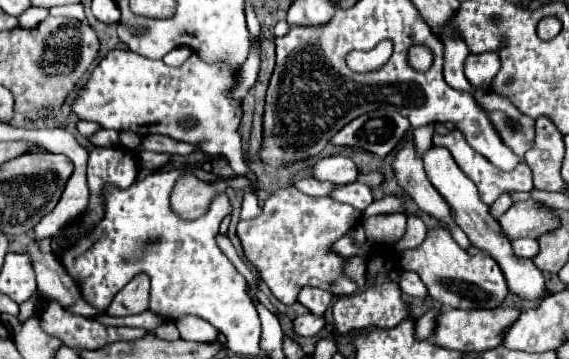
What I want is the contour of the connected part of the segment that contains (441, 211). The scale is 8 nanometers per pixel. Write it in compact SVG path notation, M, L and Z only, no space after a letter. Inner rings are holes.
M405 142L403 148L399 150L395 162L393 162L393 170L395 176L401 184L401 188L405 190L405 194L409 194L413 198L413 202L427 214L431 214L433 218L437 218L439 222L449 226L449 232L453 234L453 240L461 246L461 248L469 248L471 242L467 238L467 234L457 226L453 212L449 210L449 204L441 198L441 194L427 182L425 172L423 172L423 162L421 158L415 156L415 148L413 142Z

